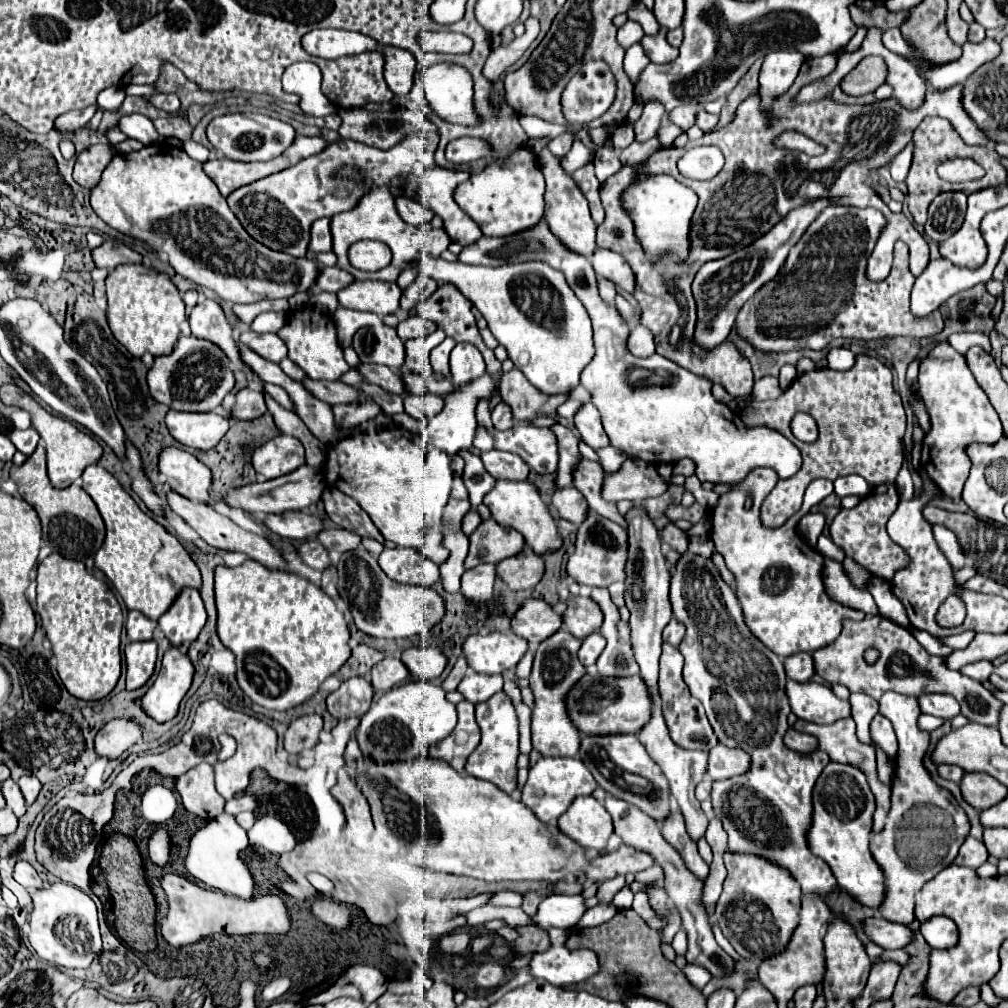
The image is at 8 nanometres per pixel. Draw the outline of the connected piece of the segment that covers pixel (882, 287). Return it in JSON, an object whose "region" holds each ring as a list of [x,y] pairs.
{"region":[[[829,206],[819,218],[807,228],[805,242],[791,248],[789,260],[777,274],[779,280],[763,284],[753,298],[750,298],[737,316],[737,334],[745,338],[755,350],[761,352],[787,352],[787,350],[825,350],[835,338],[855,338],[855,340],[879,340],[893,336],[913,336],[925,338],[935,336],[943,330],[943,316],[939,310],[931,316],[915,318],[909,312],[909,294],[913,288],[913,274],[909,272],[909,250],[907,244],[897,241],[894,245],[894,261],[889,276],[881,282],[869,282],[865,278],[867,258],[873,252],[873,246],[879,238],[879,232],[885,224],[885,218],[879,210],[873,208],[855,208],[855,206]]]}

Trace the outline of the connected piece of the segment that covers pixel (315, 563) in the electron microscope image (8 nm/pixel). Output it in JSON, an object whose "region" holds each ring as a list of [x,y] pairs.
{"region":[[[315,538],[303,542],[303,544],[297,548],[297,554],[301,556],[301,560],[303,560],[307,566],[311,566],[311,568],[315,568],[315,570],[319,570],[319,572],[323,572],[327,566],[331,566],[331,560],[329,560],[327,550],[325,550]]]}

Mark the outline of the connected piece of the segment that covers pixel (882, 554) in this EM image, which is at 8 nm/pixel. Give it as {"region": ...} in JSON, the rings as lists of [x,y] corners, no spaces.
{"region":[[[881,484],[881,486],[875,486],[875,490],[869,492],[865,498],[861,498],[861,502],[855,508],[841,510],[829,524],[831,540],[839,548],[843,548],[845,556],[867,566],[875,576],[879,576],[883,580],[891,580],[893,574],[899,568],[903,568],[903,564],[907,564],[907,554],[897,544],[893,544],[885,532],[885,524],[887,524],[889,516],[895,512],[897,502],[899,502],[897,486]]]}

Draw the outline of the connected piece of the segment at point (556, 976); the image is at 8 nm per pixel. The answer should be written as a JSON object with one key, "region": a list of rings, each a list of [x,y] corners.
{"region":[[[559,928],[549,930],[551,948],[531,958],[531,976],[543,978],[553,986],[583,982],[599,972],[597,954],[593,950],[569,950],[563,946],[567,932]]]}

